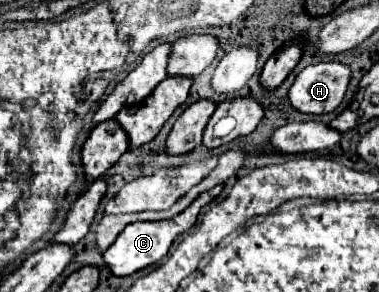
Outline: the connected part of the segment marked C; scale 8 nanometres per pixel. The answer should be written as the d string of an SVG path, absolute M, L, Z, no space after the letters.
M223 184L199 194L179 216L171 218L171 220L159 220L159 222L133 222L131 226L125 226L125 230L119 234L119 238L103 252L103 258L105 258L105 264L111 268L111 272L115 276L127 276L127 274L133 274L145 266L151 266L155 262L159 262L167 252L169 252L169 246L173 244L173 240L187 232L195 220L197 220L197 214L203 206L207 206L211 200L215 200L223 190Z

